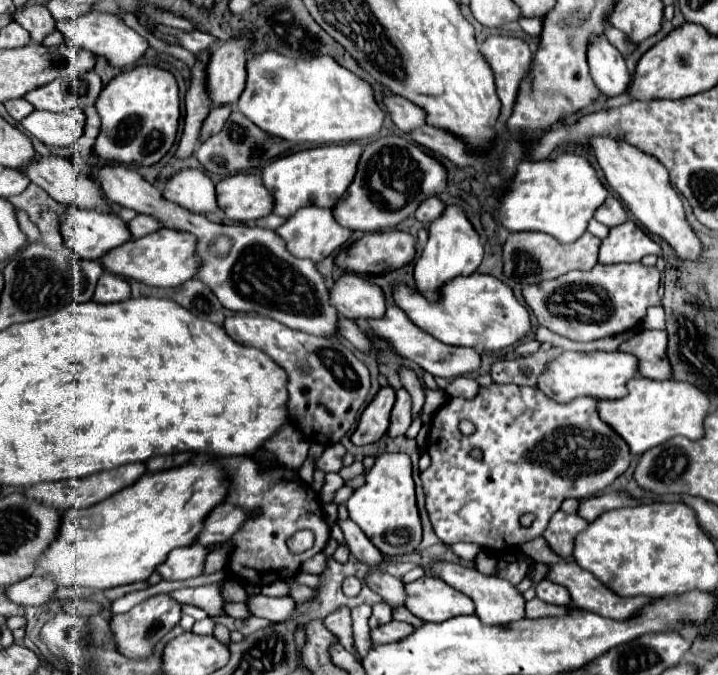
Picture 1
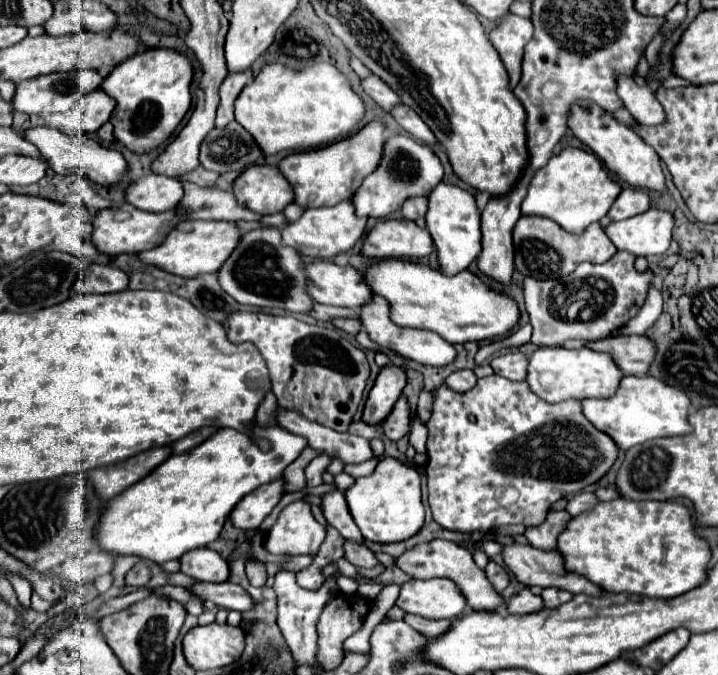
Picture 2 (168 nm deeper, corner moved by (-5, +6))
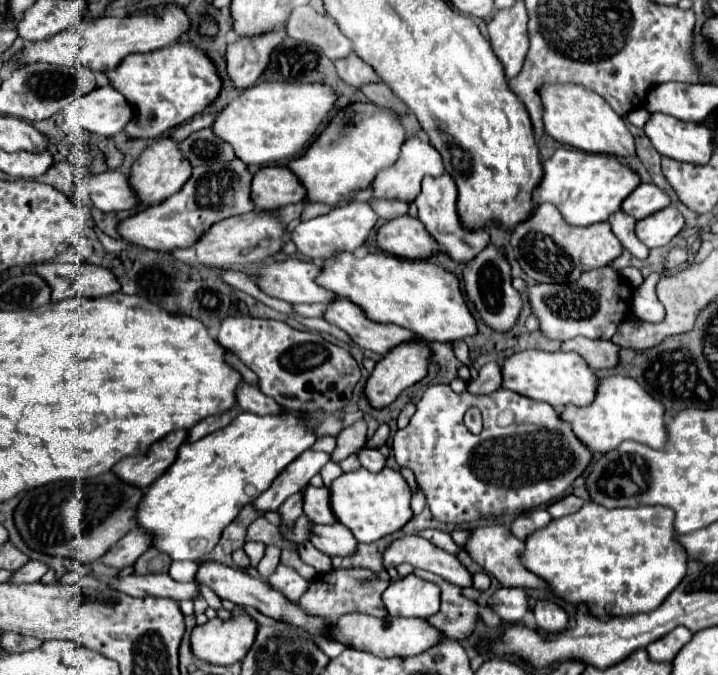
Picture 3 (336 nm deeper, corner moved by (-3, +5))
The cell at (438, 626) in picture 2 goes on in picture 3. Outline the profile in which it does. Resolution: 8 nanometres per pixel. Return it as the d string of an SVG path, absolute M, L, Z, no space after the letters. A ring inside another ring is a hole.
M415 569L415 574L419 574L423 580L431 580L441 589L439 612L433 614L433 618L429 618L429 622L451 640L469 638L479 620L479 604L475 600L461 596L459 586L453 586L431 572Z

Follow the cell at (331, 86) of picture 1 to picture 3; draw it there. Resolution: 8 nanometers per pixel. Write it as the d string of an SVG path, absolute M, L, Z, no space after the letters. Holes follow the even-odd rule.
M263 82L233 98L215 118L211 130L223 142L233 146L237 158L245 164L267 166L285 158L299 156L317 136L317 126L333 108L337 96L325 84Z

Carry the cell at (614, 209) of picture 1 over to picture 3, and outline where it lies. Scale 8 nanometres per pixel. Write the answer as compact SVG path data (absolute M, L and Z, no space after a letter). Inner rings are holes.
M639 184L629 198L623 202L623 210L637 220L651 216L653 212L659 212L661 208L667 208L671 204L671 198L665 190L661 190L655 184Z

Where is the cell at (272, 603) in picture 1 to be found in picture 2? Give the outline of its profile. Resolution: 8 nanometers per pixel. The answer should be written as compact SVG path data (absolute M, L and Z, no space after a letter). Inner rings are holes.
M231 581L225 583L199 583L195 587L191 587L193 593L197 593L203 601L213 601L219 607L225 609L235 609L235 611L249 611L251 607L255 607L255 601L251 599L251 595L247 591L243 591L241 585L235 585Z

